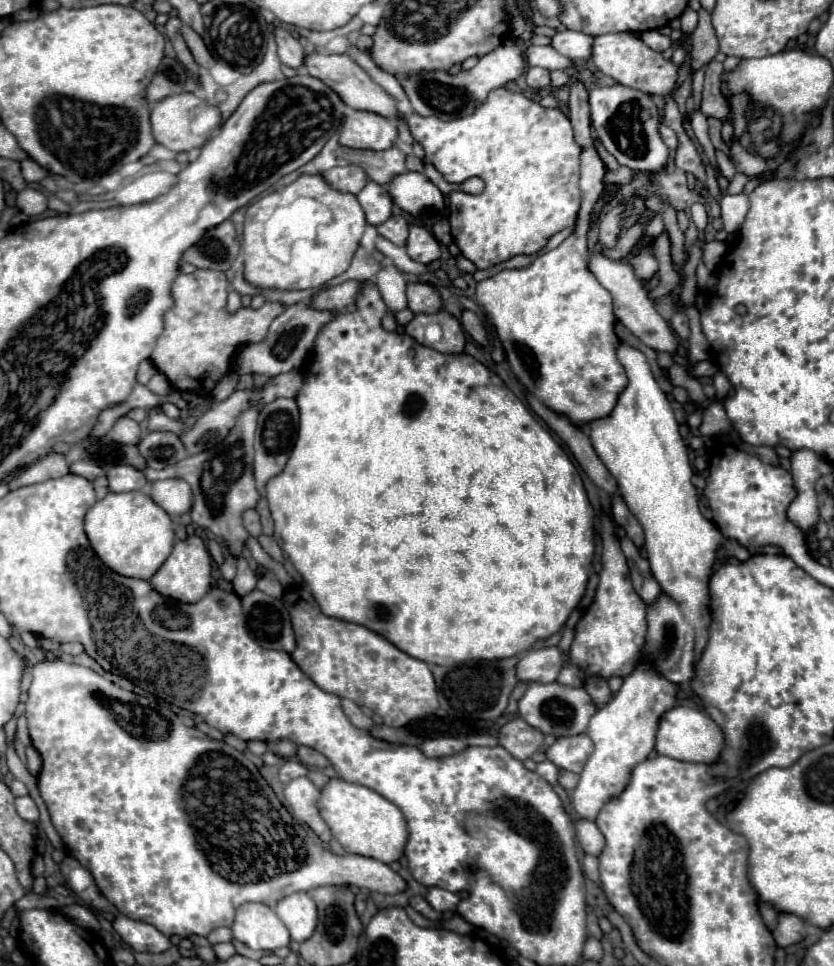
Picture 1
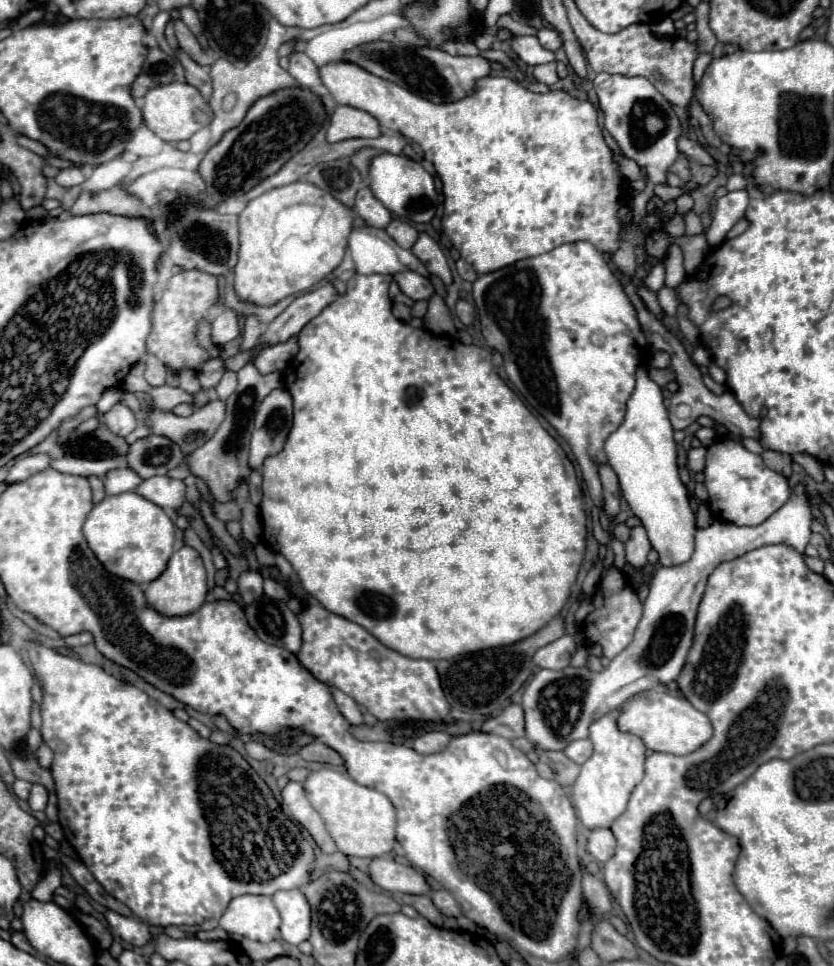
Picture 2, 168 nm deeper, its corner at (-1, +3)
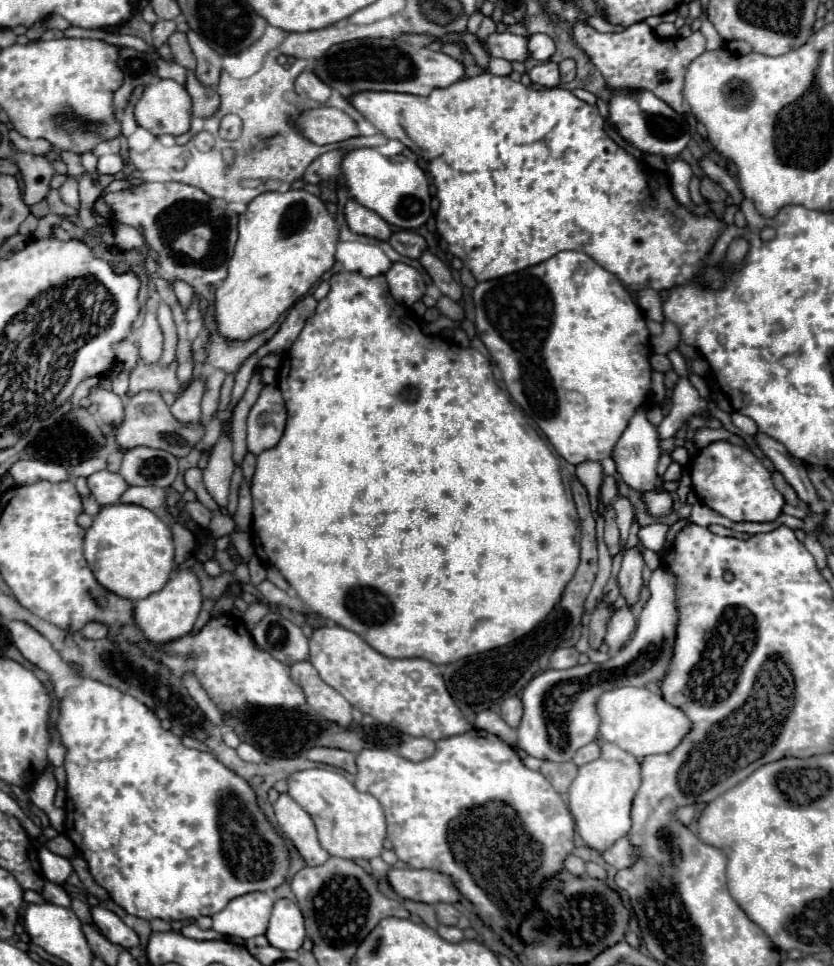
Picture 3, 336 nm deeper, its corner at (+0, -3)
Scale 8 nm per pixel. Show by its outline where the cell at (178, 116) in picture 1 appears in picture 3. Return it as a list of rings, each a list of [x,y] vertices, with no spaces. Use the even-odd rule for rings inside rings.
[[[158,79],[144,87],[142,97],[134,105],[134,117],[140,127],[152,131],[156,137],[158,135],[182,135],[190,129],[190,119],[192,119],[190,109],[192,109],[192,101],[184,85],[176,83],[174,79]]]

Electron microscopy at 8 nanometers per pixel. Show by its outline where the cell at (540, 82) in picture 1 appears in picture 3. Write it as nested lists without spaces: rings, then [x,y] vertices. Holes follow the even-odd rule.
[[[544,61],[544,63],[536,65],[528,75],[530,75],[532,83],[538,83],[542,87],[556,87],[560,83],[558,65],[552,61]]]

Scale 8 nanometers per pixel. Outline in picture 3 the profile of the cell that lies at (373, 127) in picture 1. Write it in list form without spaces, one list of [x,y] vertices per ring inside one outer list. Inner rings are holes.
[[[314,107],[306,109],[294,121],[298,131],[316,145],[340,143],[350,137],[358,137],[356,123],[340,109],[334,107]]]

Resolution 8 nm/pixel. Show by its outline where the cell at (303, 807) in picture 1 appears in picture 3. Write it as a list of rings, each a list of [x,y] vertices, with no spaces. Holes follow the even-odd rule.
[[[282,793],[278,797],[278,801],[274,803],[274,815],[278,821],[278,829],[286,839],[294,843],[306,865],[314,867],[326,863],[330,855],[318,843],[316,829],[310,815],[290,795]]]

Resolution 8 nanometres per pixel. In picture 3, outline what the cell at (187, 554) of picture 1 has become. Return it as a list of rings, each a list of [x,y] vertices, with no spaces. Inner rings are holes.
[[[180,569],[174,579],[170,579],[164,589],[148,595],[146,599],[140,599],[134,611],[134,625],[138,631],[156,647],[162,647],[170,641],[176,641],[192,631],[192,625],[202,609],[202,595],[200,595],[200,583],[196,575],[190,569]]]

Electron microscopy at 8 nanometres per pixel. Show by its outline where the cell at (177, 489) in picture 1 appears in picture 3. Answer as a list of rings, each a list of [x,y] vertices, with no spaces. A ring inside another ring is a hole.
[[[154,485],[148,487],[128,487],[124,491],[124,495],[120,497],[120,503],[134,503],[134,505],[142,505],[146,509],[156,509],[160,505],[164,505],[166,501],[166,489],[154,489]]]

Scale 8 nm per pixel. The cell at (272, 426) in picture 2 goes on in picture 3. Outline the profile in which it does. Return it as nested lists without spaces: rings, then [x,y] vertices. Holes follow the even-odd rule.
[[[264,385],[248,413],[248,451],[258,455],[274,447],[286,425],[286,407],[276,385]]]

